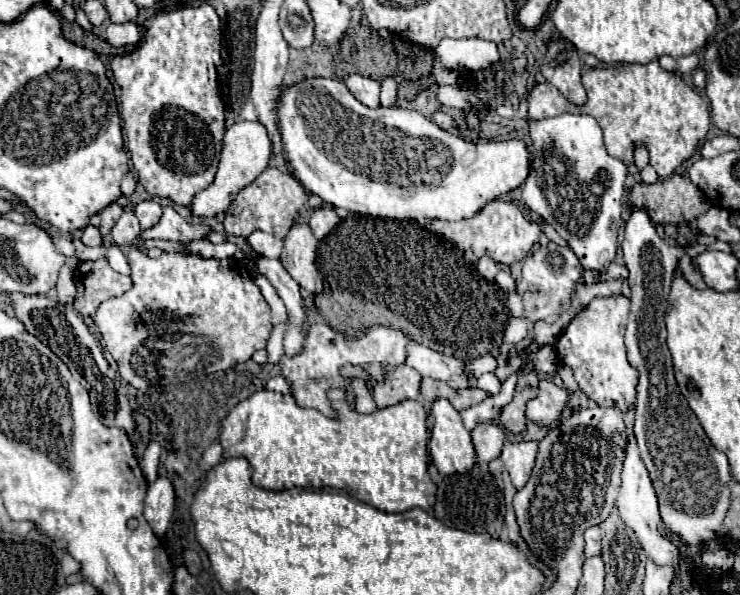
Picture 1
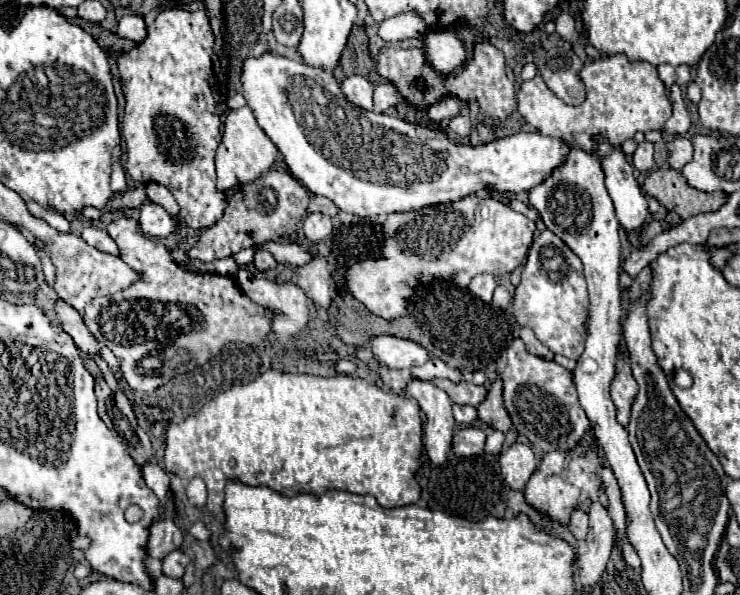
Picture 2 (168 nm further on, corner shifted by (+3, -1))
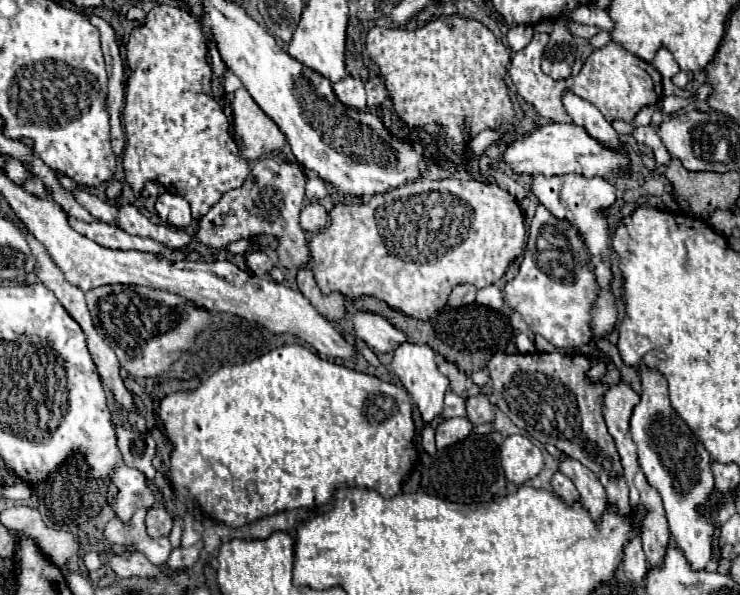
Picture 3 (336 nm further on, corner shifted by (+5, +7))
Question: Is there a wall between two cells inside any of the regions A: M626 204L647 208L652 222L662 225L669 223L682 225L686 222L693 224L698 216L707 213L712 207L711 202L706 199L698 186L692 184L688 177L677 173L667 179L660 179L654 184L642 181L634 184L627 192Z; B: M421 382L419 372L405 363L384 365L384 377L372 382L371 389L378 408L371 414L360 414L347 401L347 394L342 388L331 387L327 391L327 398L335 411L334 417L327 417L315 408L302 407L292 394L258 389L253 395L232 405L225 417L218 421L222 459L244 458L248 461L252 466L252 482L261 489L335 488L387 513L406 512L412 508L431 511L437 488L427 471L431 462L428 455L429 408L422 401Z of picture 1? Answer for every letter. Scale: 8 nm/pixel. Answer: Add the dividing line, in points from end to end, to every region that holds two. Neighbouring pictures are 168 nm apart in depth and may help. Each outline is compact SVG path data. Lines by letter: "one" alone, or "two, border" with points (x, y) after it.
A: one
B: two, border (421, 401), (402, 399), (385, 407), (378, 408)

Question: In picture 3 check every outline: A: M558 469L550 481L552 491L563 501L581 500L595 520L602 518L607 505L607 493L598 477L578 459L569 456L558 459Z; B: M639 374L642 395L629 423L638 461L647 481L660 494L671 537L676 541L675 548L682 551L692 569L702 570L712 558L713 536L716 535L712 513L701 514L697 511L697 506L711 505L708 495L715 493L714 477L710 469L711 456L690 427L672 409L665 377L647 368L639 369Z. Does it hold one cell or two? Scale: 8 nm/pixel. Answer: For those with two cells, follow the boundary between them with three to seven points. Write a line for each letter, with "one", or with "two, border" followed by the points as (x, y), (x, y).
A: two, border (559, 471), (571, 480), (579, 499)
B: one

